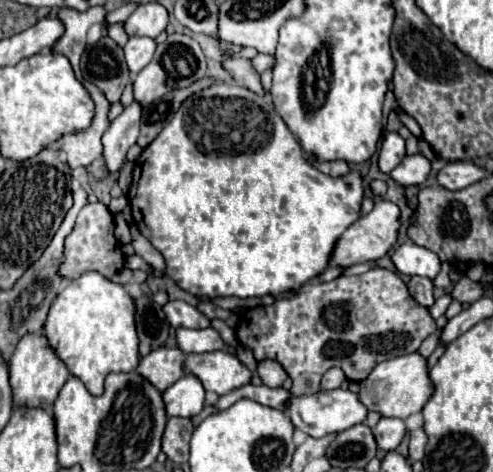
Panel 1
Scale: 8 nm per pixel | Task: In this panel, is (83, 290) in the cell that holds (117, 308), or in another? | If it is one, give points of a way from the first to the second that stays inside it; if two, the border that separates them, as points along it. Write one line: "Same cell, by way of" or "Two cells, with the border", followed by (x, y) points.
Same cell, by way of (100, 304)

